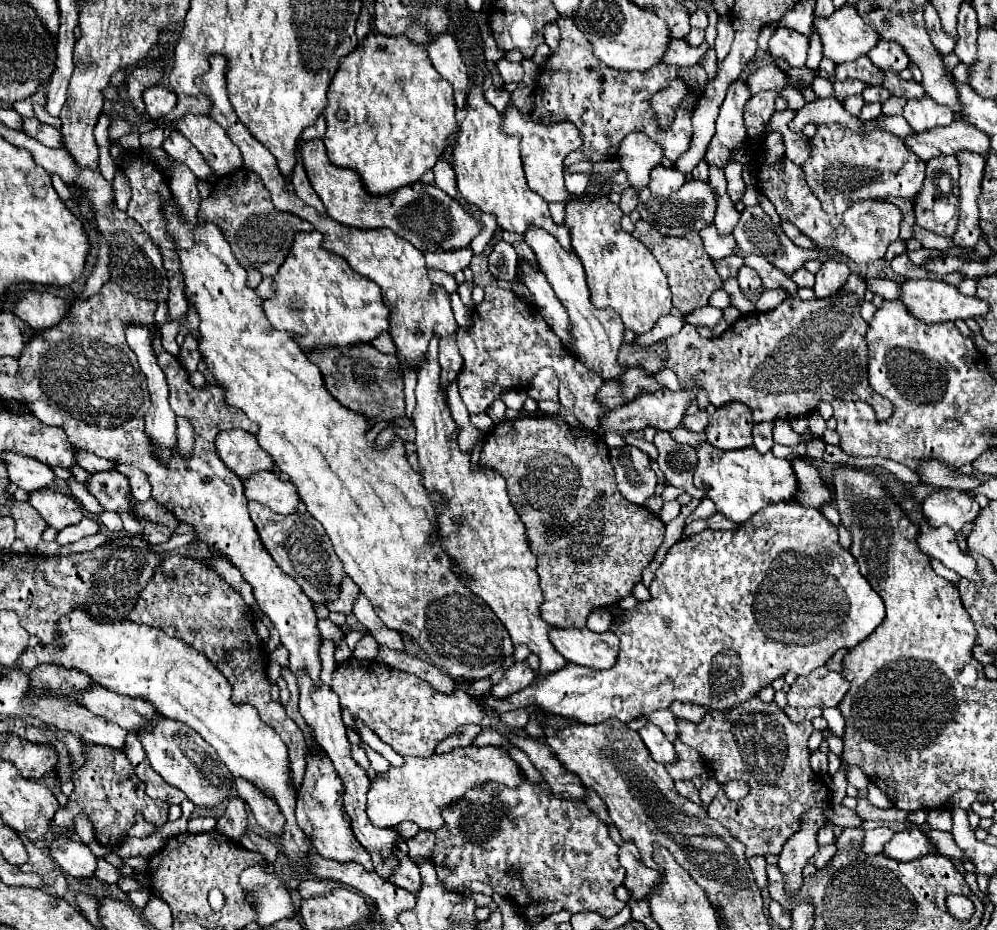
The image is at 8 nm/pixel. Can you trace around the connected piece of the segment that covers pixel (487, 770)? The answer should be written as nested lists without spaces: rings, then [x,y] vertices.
[[[455,747],[449,753],[435,753],[431,757],[405,757],[403,767],[389,767],[385,773],[377,773],[375,779],[371,779],[369,795],[367,795],[367,817],[375,827],[395,827],[403,821],[413,821],[419,825],[419,829],[437,829],[441,827],[443,819],[439,809],[453,803],[455,799],[461,799],[461,795],[471,789],[479,787],[485,781],[497,781],[507,787],[517,787],[523,783],[523,773],[517,767],[517,763],[501,749],[497,747]]]

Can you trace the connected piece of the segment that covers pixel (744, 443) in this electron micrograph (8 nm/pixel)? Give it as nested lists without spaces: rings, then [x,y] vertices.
[[[727,403],[709,417],[705,435],[717,449],[743,449],[753,443],[751,427],[753,419],[749,419],[749,409],[743,403]]]

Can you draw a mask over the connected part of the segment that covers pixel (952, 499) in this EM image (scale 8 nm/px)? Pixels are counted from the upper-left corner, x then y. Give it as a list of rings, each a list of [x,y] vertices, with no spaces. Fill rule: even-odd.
[[[937,489],[935,493],[923,499],[921,509],[929,525],[933,527],[949,525],[953,531],[961,531],[961,527],[967,521],[973,521],[977,517],[981,507],[967,491]]]

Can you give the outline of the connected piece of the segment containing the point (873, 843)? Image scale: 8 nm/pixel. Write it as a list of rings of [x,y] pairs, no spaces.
[[[877,827],[877,829],[869,829],[865,831],[863,837],[863,853],[881,853],[885,843],[893,837],[893,831],[887,827]]]

